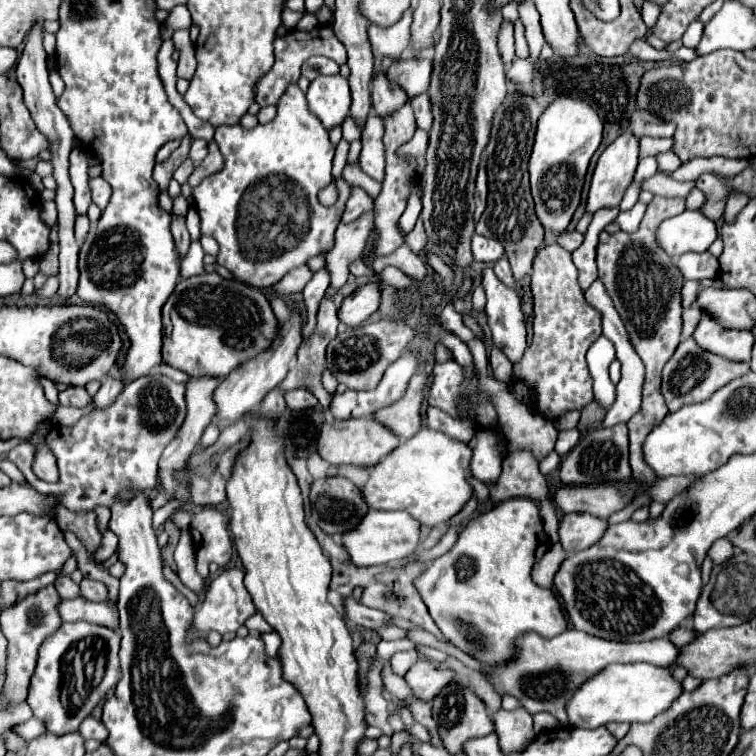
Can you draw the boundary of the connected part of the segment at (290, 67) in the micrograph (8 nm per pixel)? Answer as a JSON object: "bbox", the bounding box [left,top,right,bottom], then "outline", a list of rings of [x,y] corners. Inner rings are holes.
{"bbox":[256,26,346,106],"outline":[[[316,26],[314,30],[320,30],[320,36],[314,36],[314,32],[302,32],[302,30],[292,30],[288,32],[284,38],[276,38],[274,42],[274,56],[276,62],[272,66],[272,70],[266,74],[266,78],[262,78],[262,82],[258,82],[256,86],[256,102],[260,106],[268,106],[268,104],[276,104],[280,100],[280,96],[284,94],[284,90],[290,84],[296,84],[300,78],[300,66],[310,58],[310,56],[330,56],[338,66],[346,64],[346,50],[342,46],[342,42],[338,42],[338,38],[334,36],[330,26]]]}

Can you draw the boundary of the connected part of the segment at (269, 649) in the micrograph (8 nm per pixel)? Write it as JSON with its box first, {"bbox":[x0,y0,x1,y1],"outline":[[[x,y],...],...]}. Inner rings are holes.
{"bbox":[260,632,280,657],"outline":[[[274,632],[270,634],[260,634],[262,642],[264,642],[264,652],[270,657],[277,657],[278,655],[278,646],[280,646],[280,640]]]}

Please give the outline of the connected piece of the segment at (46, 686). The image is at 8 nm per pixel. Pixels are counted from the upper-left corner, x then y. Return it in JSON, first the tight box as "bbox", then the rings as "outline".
{"bbox":[28,622,120,736],"outline":[[[88,622],[62,624],[40,650],[34,678],[30,680],[28,704],[34,718],[46,724],[50,734],[62,736],[78,730],[82,718],[116,688],[120,680],[120,634]]]}

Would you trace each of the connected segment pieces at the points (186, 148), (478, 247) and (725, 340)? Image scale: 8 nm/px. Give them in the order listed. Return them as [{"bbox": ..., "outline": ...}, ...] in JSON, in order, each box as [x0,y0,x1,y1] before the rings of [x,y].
[{"bbox":[154,134,190,188],"outline":[[[186,134],[180,140],[180,146],[170,154],[168,160],[164,160],[164,162],[154,166],[154,180],[158,182],[160,188],[168,188],[168,182],[172,180],[174,170],[182,164],[182,160],[188,158],[188,152],[190,152],[190,134]]]},{"bbox":[472,234,504,264],"outline":[[[476,234],[472,238],[472,256],[474,256],[476,262],[492,264],[492,262],[496,262],[496,260],[500,260],[504,256],[504,246],[500,246],[492,238],[482,238],[482,236]]]},{"bbox":[692,314,754,362],"outline":[[[704,314],[692,336],[700,348],[716,356],[732,362],[750,362],[754,336],[748,330],[722,328],[718,322],[714,322],[714,318]]]}]

